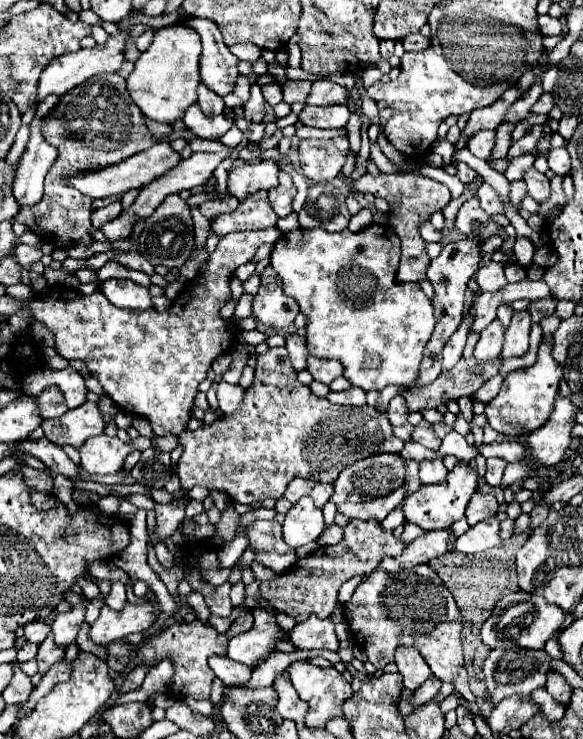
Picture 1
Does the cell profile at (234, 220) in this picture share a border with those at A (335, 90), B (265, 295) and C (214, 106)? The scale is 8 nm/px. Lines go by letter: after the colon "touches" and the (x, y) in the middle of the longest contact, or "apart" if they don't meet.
A: apart
B: apart
C: apart

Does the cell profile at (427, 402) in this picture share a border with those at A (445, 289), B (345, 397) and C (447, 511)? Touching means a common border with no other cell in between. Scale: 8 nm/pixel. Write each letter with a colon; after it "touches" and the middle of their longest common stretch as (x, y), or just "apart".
A: touches (431, 382)
B: apart
C: apart

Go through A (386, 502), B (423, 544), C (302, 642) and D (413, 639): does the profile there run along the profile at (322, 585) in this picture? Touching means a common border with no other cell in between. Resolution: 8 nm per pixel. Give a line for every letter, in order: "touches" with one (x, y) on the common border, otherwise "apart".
A: touches (365, 519)
B: touches (393, 556)
C: touches (314, 615)
D: touches (372, 571)

